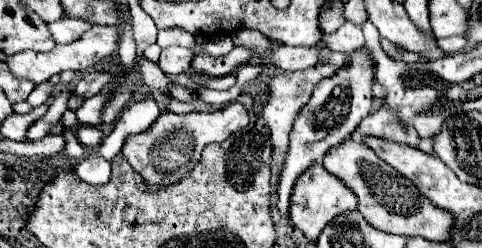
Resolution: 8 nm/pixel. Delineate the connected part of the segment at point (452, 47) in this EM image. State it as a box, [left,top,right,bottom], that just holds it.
[438,36,466,54]

